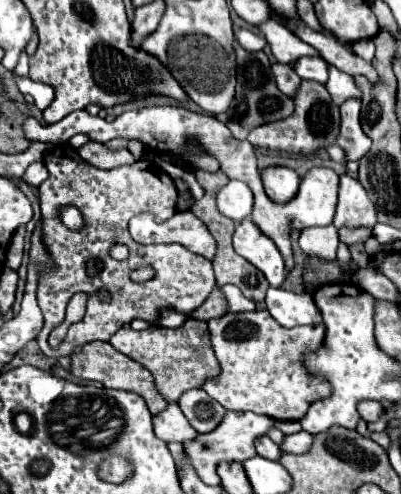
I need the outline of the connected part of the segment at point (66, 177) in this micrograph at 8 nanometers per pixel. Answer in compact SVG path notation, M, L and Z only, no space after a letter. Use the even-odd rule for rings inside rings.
M57 144L51 154L45 156L45 166L49 170L49 178L39 186L39 202L45 222L43 232L47 248L57 264L55 272L39 272L37 300L45 316L45 326L37 336L37 344L45 356L57 360L61 356L69 356L75 348L87 342L107 342L121 326L137 318L157 324L163 310L175 310L189 316L205 302L215 288L213 268L207 258L193 254L179 244L137 244L127 230L129 220L139 213L152 213L155 220L161 222L177 212L177 186L169 174L157 166L157 162L137 160L131 166L103 170L89 166L89 162L85 162L71 144ZM67 204L73 204L83 212L87 222L83 230L73 232L59 224L55 212L59 212L59 206ZM117 242L129 246L131 250L131 256L123 262L117 262L109 256L109 248ZM139 266L153 268L155 276L147 282L133 282L131 272ZM101 288L111 292L109 304L103 304L97 298L97 290ZM77 292L89 294L85 318L69 326L69 332L59 348L49 348L45 338L65 320L67 302Z

